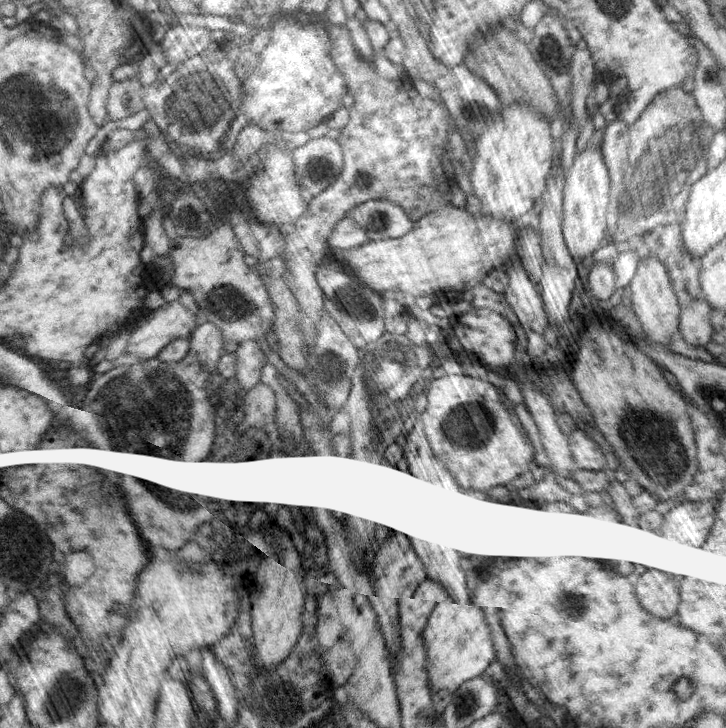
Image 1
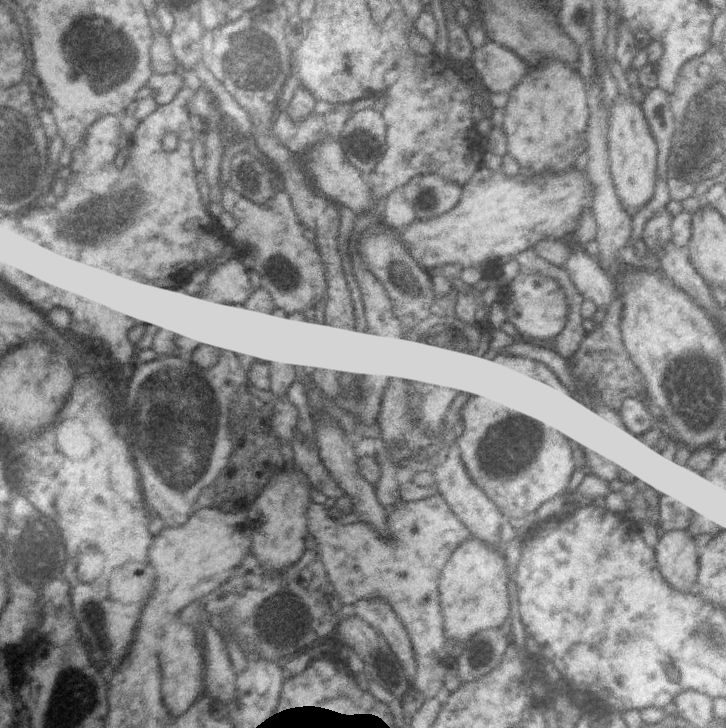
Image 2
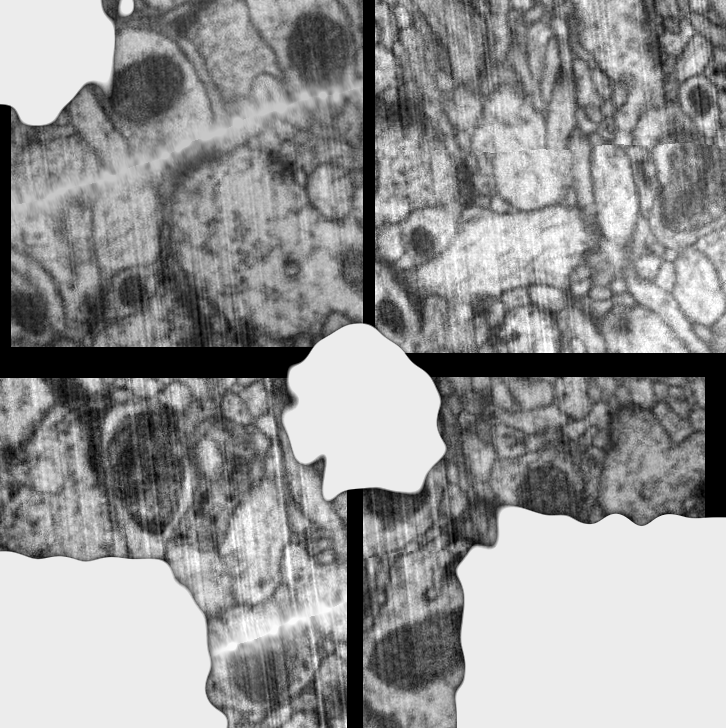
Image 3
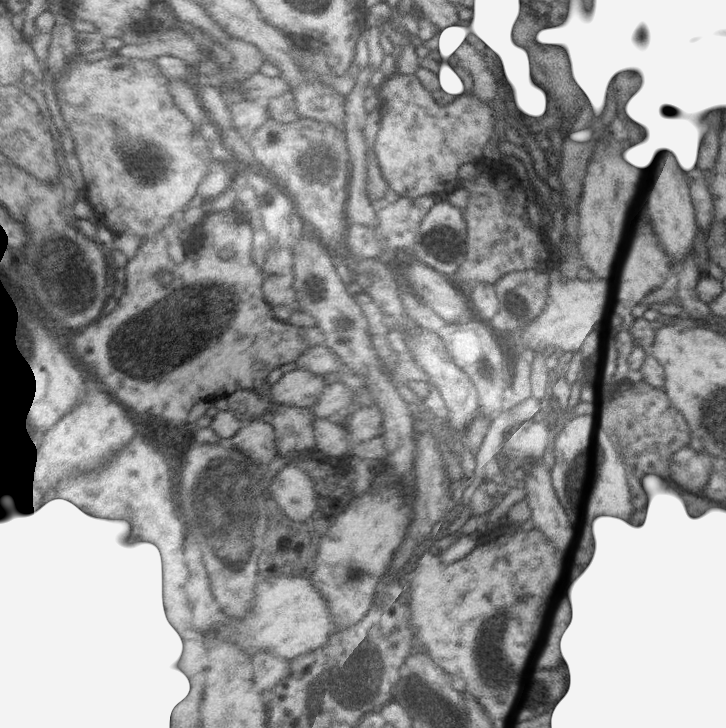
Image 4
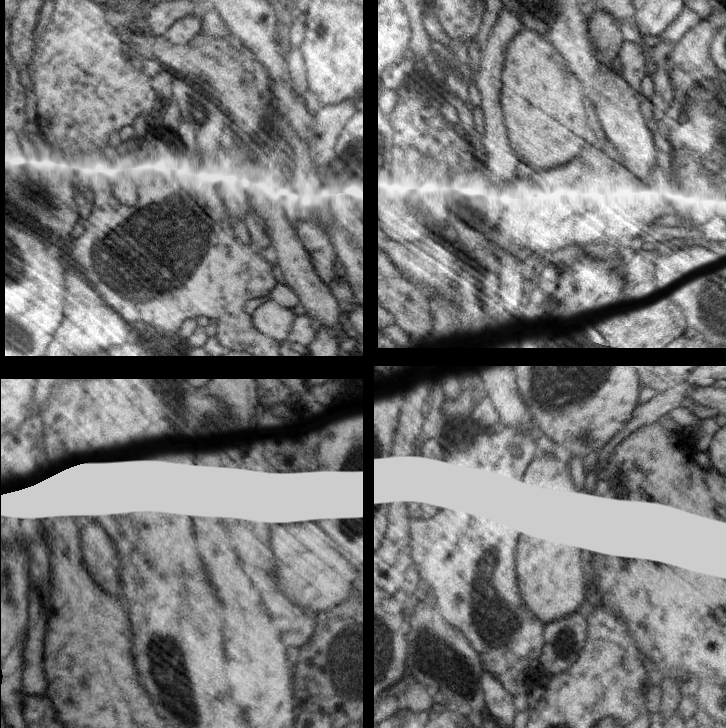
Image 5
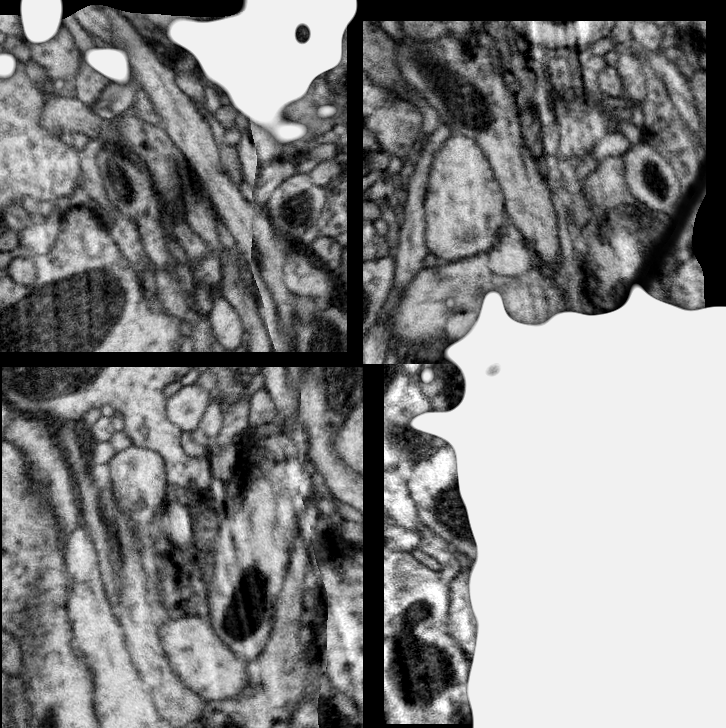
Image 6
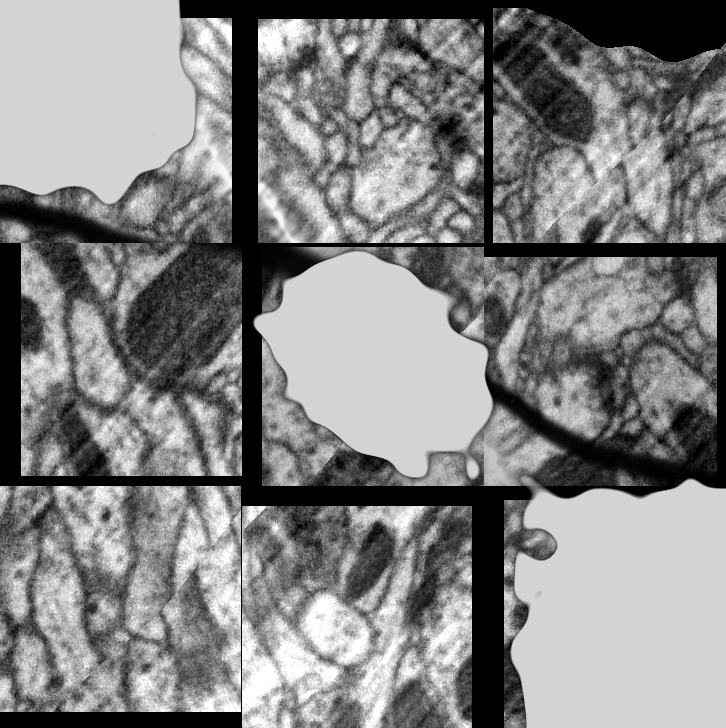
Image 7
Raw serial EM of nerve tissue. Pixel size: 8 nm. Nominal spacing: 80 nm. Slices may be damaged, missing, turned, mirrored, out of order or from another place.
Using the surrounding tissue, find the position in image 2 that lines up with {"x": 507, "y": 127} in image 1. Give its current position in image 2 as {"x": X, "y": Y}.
{"x": 539, "y": 96}

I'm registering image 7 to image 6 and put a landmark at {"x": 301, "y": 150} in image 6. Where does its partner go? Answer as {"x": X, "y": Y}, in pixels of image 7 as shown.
{"x": 418, "y": 212}

